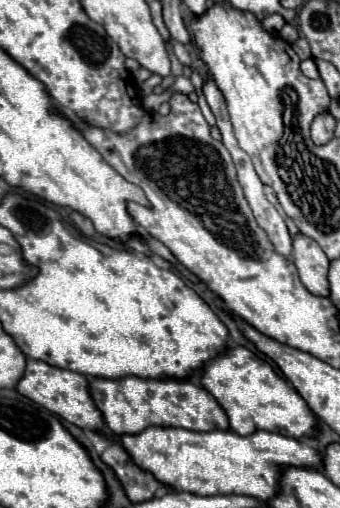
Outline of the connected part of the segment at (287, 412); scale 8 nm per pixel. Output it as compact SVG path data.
M236 346L226 354L204 364L202 386L226 410L230 428L240 436L250 436L258 430L278 432L290 438L314 436L318 430L318 416L310 412L306 400L276 374L272 364L258 358L248 348Z

